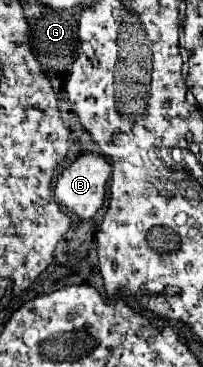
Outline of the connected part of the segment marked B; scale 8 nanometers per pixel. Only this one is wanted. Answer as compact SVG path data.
M82 152L56 180L56 188L54 188L56 200L60 204L64 204L68 210L76 212L82 220L90 220L102 208L102 202L106 196L106 182L110 178L110 174L112 174L112 166L102 154Z

